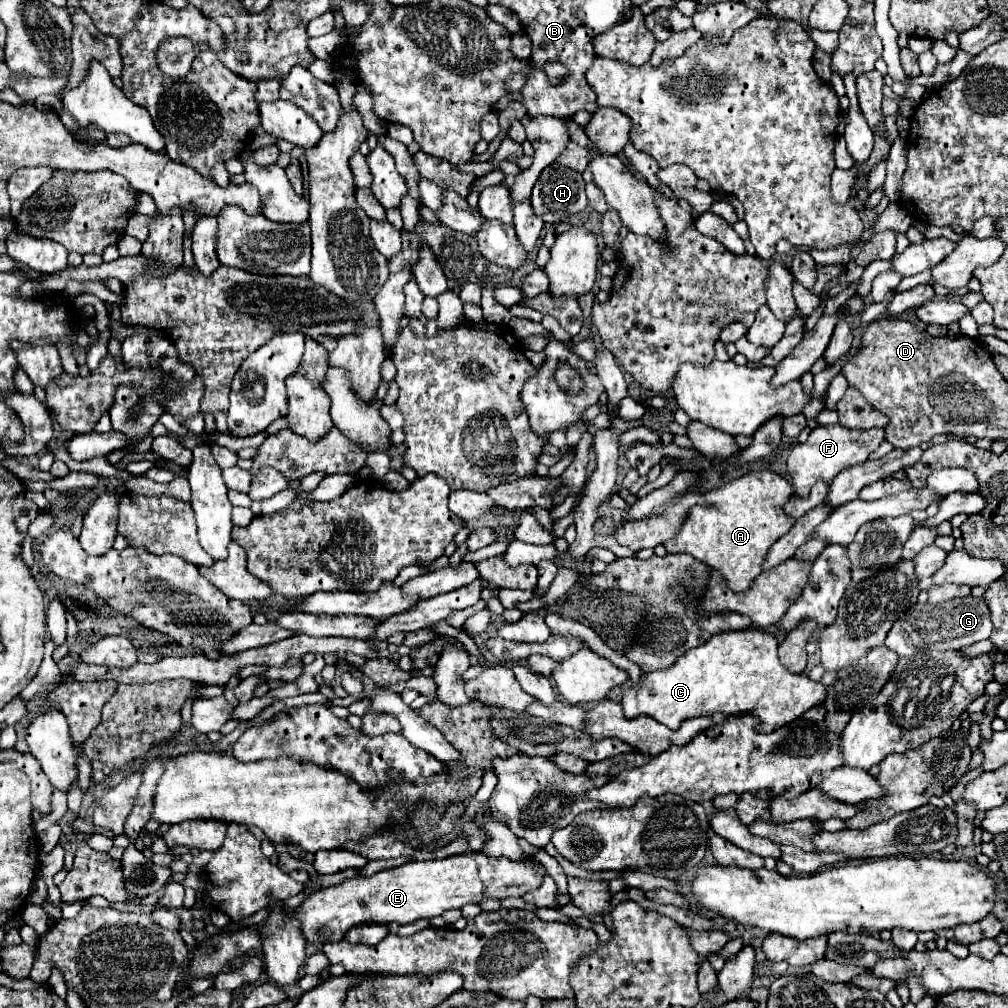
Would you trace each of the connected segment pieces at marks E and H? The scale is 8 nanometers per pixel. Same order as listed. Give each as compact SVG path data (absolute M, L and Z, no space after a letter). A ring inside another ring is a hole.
M464 852L464 854L456 854L456 856L448 856L442 860L412 860L410 864L398 866L398 868L390 868L390 870L382 870L376 872L372 876L354 876L350 880L344 880L342 884L330 886L330 888L322 888L318 892L314 892L312 896L306 898L306 902L302 906L296 908L294 916L302 922L302 930L308 942L338 942L344 938L344 934L352 928L358 926L362 922L376 922L376 924L410 924L418 918L434 918L440 916L446 910L454 910L454 908L462 908L466 904L480 904L484 898L510 898L510 896L524 896L526 892L538 888L538 884L542 884L546 876L544 866L530 858L530 860L506 860L506 858L492 858L486 856L484 852Z
M558 162L542 170L530 200L536 216L546 224L558 224L568 216L582 212L588 204L582 174Z

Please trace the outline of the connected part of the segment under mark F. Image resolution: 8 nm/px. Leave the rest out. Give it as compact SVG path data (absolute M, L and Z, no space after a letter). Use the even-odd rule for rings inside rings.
M842 424L832 426L816 426L808 440L802 444L796 444L788 456L788 474L792 478L794 492L798 496L806 496L810 488L818 482L832 482L838 472L842 472L848 466L862 464L868 460L868 456L880 446L884 440L882 428L870 428L870 430L848 430Z

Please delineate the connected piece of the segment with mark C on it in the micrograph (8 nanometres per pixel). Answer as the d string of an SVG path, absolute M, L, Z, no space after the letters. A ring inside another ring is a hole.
M730 630L714 634L706 644L686 652L668 670L652 672L644 678L640 690L624 692L622 708L628 718L648 714L660 724L676 730L684 720L724 712L730 716L752 714L760 718L760 732L772 732L782 724L802 718L806 710L820 704L826 688L808 678L808 674L792 674L778 660L776 636L762 630Z

